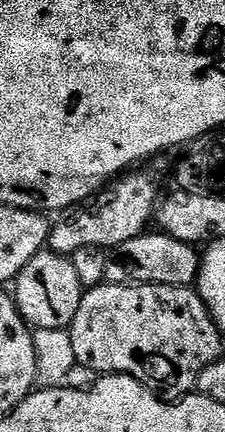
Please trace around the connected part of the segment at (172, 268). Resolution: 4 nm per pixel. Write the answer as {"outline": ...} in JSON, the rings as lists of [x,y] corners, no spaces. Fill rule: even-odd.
{"outline":[[[159,230],[145,231],[142,236],[130,238],[130,242],[122,242],[122,246],[111,249],[106,262],[105,284],[157,284],[158,286],[174,286],[186,288],[195,285],[200,275],[201,253],[191,244],[184,244],[178,238]]]}

